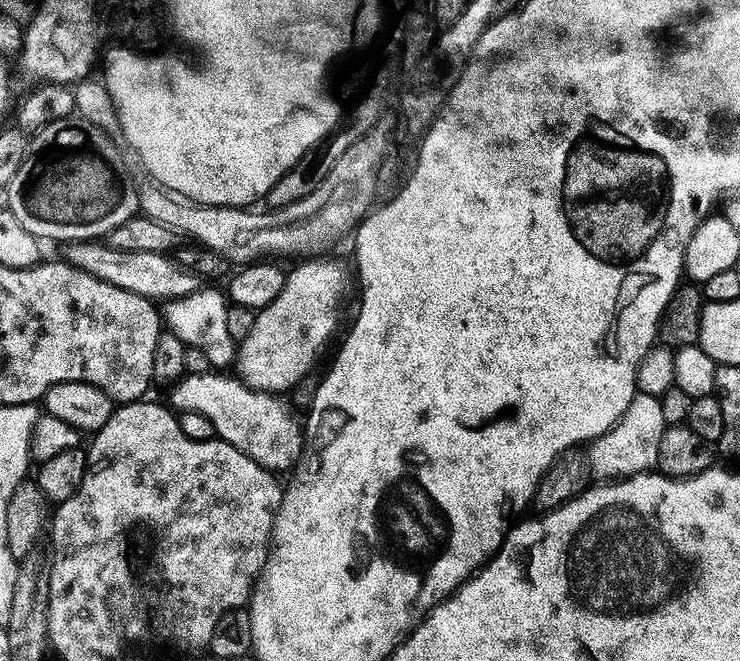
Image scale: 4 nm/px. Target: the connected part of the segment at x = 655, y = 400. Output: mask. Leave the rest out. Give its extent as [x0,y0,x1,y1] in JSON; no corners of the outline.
[588,395,667,480]

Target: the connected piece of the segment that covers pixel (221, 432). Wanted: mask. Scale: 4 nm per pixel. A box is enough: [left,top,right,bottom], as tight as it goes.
[171,374,304,474]

